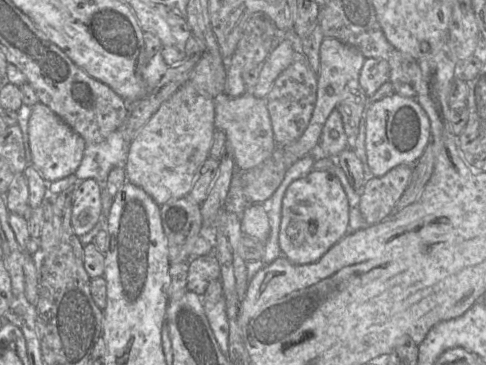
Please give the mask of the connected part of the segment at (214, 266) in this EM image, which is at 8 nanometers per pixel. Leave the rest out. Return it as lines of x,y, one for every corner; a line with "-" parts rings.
215,251
207,255
196,257
191,262
188,260
187,263
189,265
187,274
187,289
202,297
210,282
220,279
221,276
220,264
216,257

